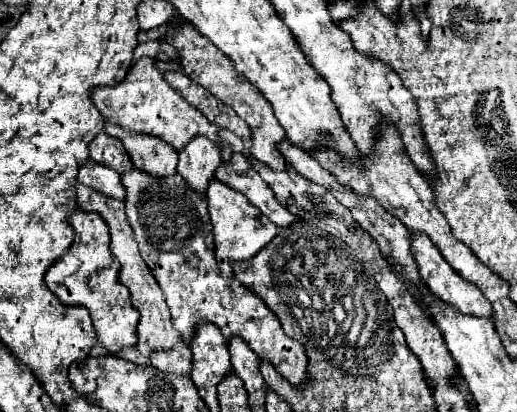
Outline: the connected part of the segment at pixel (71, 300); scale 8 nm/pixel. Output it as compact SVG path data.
M76 209L70 215L70 225L74 227L76 237L66 255L62 255L48 269L44 281L64 305L84 305L90 311L98 341L112 355L116 355L124 347L132 347L136 343L136 325L140 313L134 309L128 289L118 281L120 263L110 253L110 233L106 221L98 213Z

